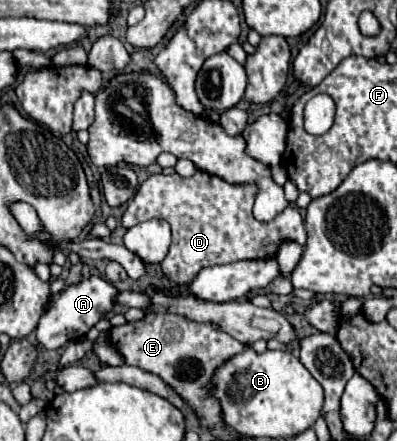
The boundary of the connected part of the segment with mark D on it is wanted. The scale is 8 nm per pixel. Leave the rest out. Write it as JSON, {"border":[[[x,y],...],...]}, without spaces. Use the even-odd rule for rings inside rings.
{"border":[[[198,170],[194,176],[190,178],[182,178],[178,174],[152,174],[148,180],[144,180],[144,184],[138,188],[136,196],[132,202],[128,202],[124,216],[122,216],[122,224],[124,228],[136,226],[144,220],[150,218],[162,218],[172,226],[172,244],[170,244],[170,252],[162,262],[162,270],[164,274],[176,282],[176,284],[190,284],[198,272],[206,266],[216,266],[216,264],[230,264],[236,260],[260,260],[260,258],[272,258],[276,256],[280,244],[284,240],[294,240],[298,244],[306,244],[306,228],[304,228],[304,220],[298,212],[296,206],[288,206],[282,214],[278,214],[272,222],[258,222],[252,216],[252,204],[256,198],[256,186],[254,184],[228,184],[222,182],[222,178],[206,174],[202,170]]]}

